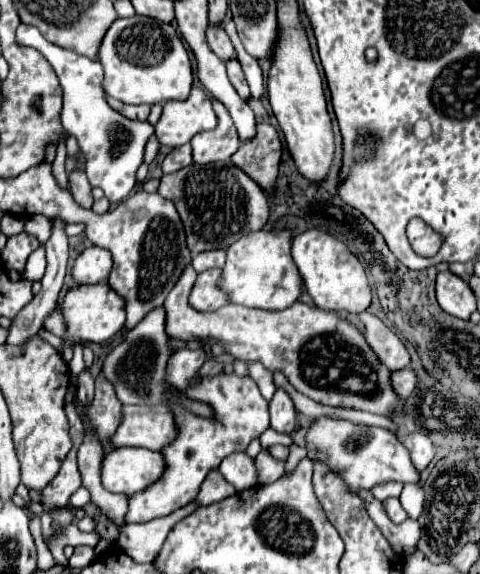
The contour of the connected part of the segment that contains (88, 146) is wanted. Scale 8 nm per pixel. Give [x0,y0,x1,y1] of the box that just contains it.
[17,24,153,202]

